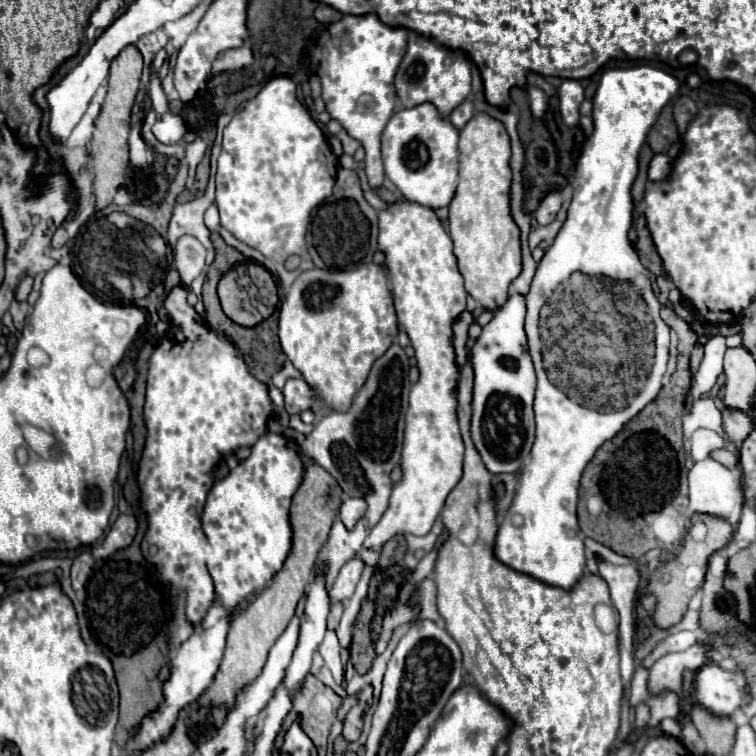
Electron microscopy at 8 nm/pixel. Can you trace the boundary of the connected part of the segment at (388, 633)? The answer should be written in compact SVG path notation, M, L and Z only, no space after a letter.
M397 606L384 617L382 634L375 642L376 657L381 655L387 648L395 628L405 624L405 622L409 622L409 620L413 620L417 610L419 610L419 606L407 606L407 608L405 606Z

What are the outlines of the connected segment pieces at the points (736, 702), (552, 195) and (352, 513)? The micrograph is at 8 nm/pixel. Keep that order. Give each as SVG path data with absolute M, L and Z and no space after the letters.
M705 662L697 670L695 700L719 716L731 716L743 706L737 672L723 670L717 662Z
M549 192L539 202L539 208L535 210L535 220L539 224L549 224L555 220L559 208L561 208L561 192Z
M351 498L351 500L345 502L345 506L341 506L341 510L339 510L339 518L343 520L343 524L345 524L347 528L353 528L355 522L357 522L359 518L365 516L365 512L367 512L367 504L365 504L363 500Z

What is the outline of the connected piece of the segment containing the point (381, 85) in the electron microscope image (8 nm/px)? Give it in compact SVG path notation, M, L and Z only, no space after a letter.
M343 16L339 22L327 26L327 30L321 34L317 46L311 50L311 56L309 56L311 68L321 78L321 86L323 86L321 98L325 100L327 112L349 132L349 136L359 140L365 148L365 172L367 172L371 190L381 188L383 178L385 178L379 144L381 144L381 132L395 108L397 94L393 86L393 76L401 64L405 46L407 46L405 28L391 28L383 24L377 16Z

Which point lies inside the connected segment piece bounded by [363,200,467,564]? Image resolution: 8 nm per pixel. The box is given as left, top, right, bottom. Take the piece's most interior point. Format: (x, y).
(428, 290)

